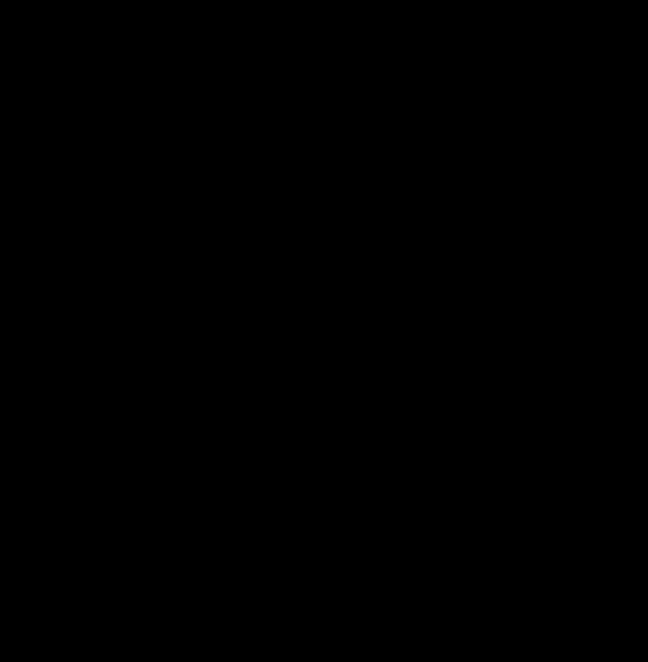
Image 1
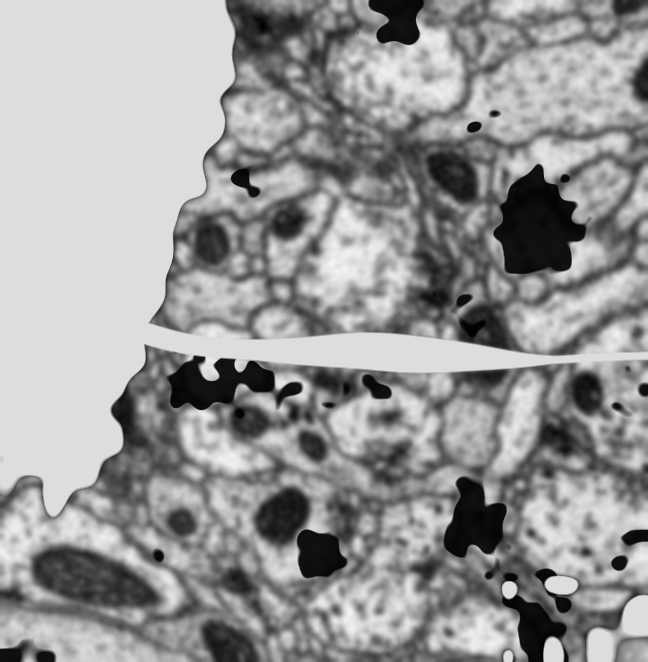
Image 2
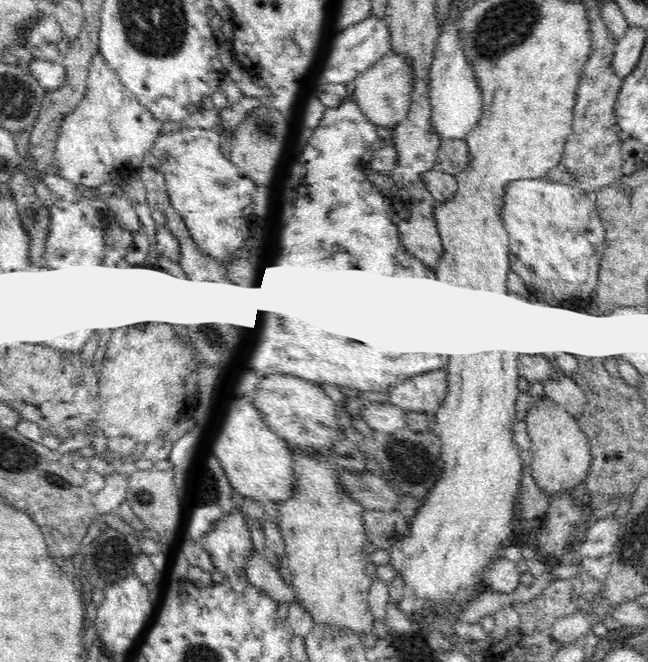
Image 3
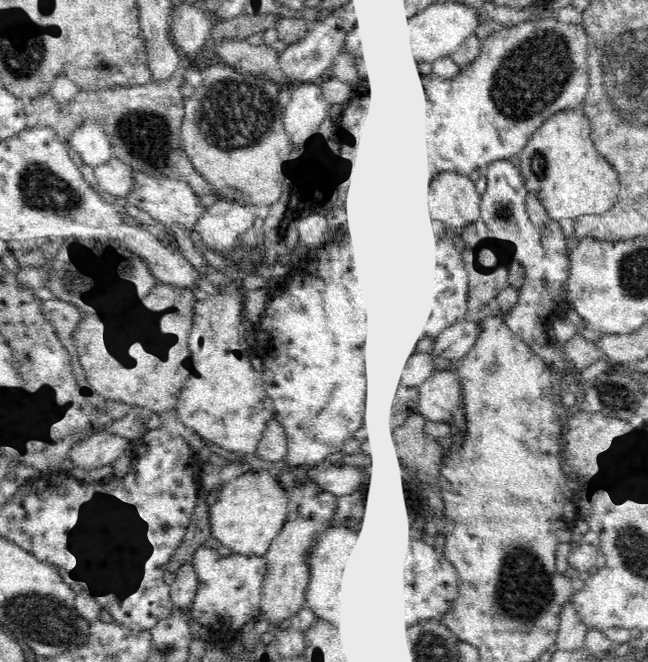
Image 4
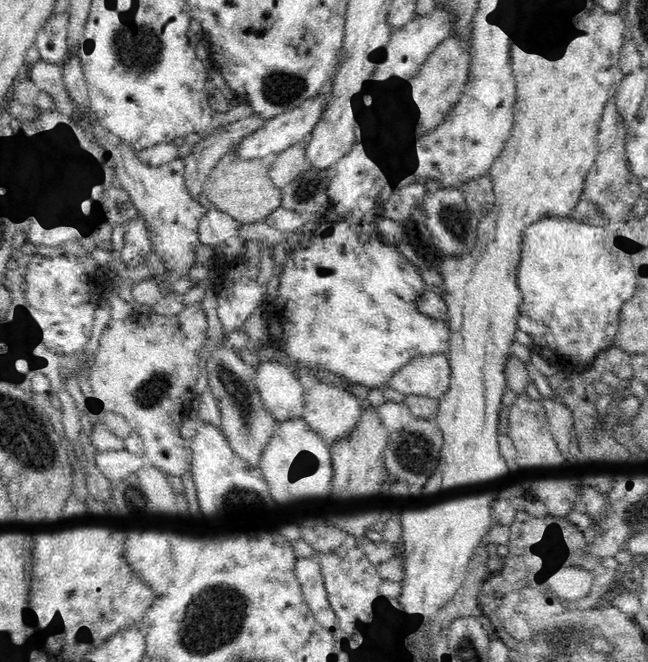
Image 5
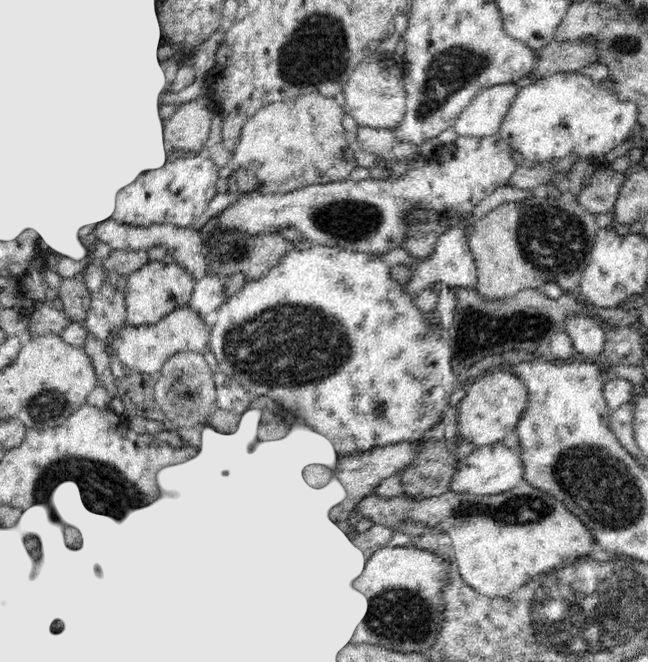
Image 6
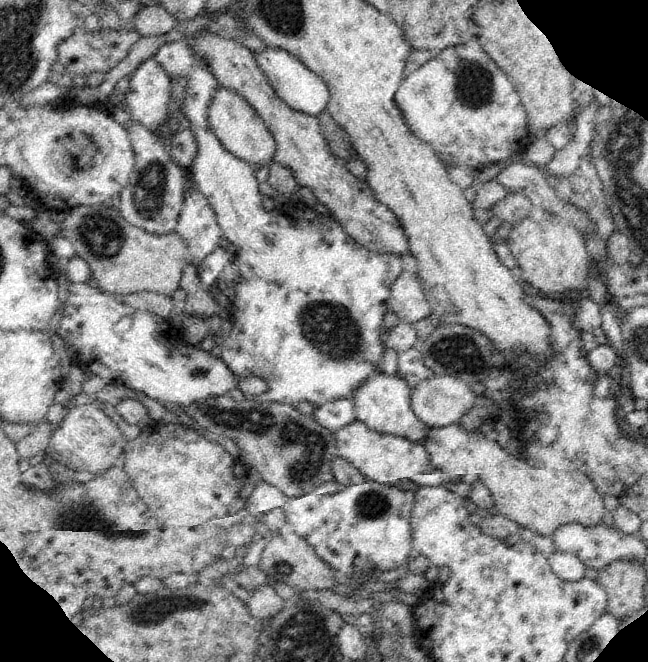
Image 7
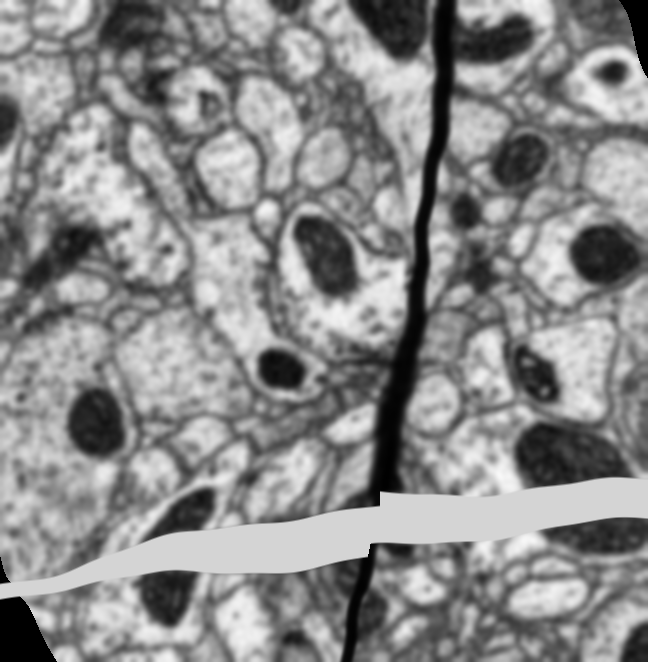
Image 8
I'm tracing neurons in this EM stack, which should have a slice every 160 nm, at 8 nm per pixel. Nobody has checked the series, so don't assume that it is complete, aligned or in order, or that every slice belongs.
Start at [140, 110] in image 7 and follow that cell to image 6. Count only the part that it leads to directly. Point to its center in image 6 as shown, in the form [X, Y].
[588, 340]

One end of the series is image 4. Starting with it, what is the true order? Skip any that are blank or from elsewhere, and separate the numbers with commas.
4, 8, 6, 7, 3, 5, 2

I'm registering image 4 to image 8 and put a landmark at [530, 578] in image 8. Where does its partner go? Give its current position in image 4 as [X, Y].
[446, 44]

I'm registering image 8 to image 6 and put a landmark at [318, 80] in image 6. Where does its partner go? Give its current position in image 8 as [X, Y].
[121, 420]

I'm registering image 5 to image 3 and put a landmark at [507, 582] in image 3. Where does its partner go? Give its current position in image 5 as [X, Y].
[510, 522]

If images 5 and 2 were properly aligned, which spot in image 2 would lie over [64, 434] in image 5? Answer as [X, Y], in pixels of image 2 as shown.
[233, 610]

